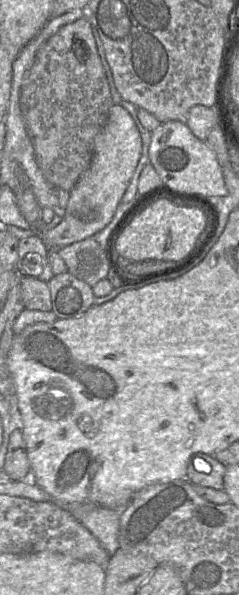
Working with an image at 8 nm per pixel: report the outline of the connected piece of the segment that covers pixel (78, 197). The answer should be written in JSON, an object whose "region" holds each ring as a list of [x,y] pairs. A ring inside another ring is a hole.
{"region":[[[121,100],[119,105],[111,107],[105,127],[95,138],[91,164],[69,192],[62,221],[43,234],[36,230],[36,235],[47,245],[48,252],[92,237],[113,219],[142,155],[142,138],[135,123],[139,119],[133,106]]]}

